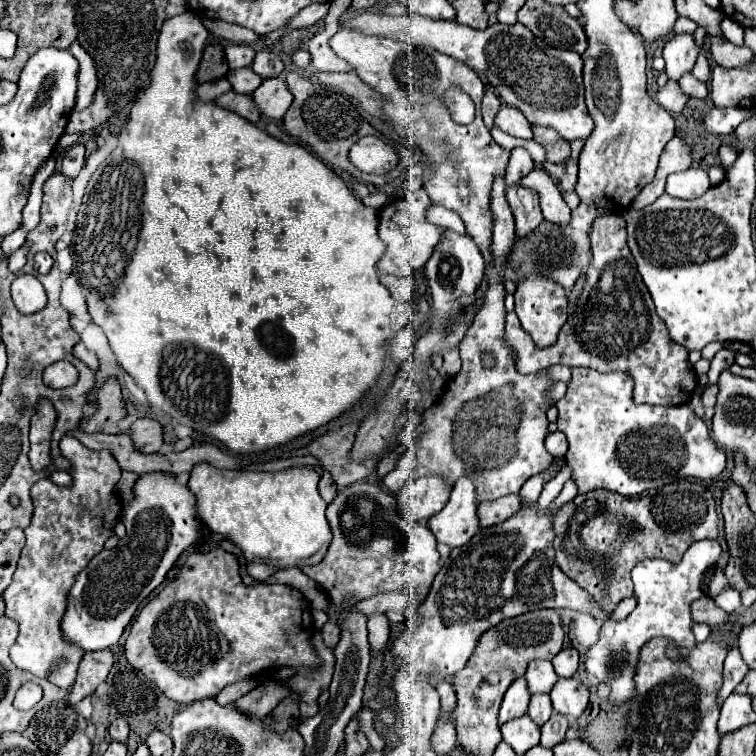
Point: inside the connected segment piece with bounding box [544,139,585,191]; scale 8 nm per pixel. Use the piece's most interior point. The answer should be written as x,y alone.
565,174

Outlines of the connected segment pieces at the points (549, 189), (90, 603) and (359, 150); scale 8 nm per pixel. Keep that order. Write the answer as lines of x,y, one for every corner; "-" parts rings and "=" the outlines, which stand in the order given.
532,169
520,181
520,185
530,187
538,193
544,219
548,219
552,223
560,223
560,225
566,225
570,221
570,209
564,203
562,195
560,195
560,189
558,189
556,181
544,169
=
148,473
138,479
134,501
122,507
122,523
126,525
126,537
118,541
116,553
92,557
68,591
68,609
60,629
68,643
84,651
98,651
118,643
138,605
164,581
180,553
198,541
202,527
196,517
194,495
168,473
=
362,137
350,149
350,161
364,173
388,173
398,163
396,151
376,137

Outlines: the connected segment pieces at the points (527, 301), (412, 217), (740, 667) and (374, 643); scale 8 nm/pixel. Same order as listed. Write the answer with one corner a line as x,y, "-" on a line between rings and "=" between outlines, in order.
532,275
518,283
514,297
516,297
516,315
520,317
522,329
532,337
532,341
538,347
548,347
548,345
556,343
558,331
566,323
566,317
568,317
566,291
554,281
548,281
540,275
=
418,189
412,193
404,193
400,199
394,199
380,209
378,235
386,243
386,253
378,261
380,271
386,271
386,273
398,275
398,277
408,277
426,265
426,261
434,253
434,249
440,243
440,237
444,233
444,229
440,225
426,221
428,207
430,207
428,193
424,189
=
734,645
728,651
728,657
724,661
724,685
720,687
720,693
718,693
718,705
734,691
734,687
744,679
746,673
748,673
748,667
742,661
742,655
740,655
738,647
=
372,615
368,619
368,631
370,631
370,639
368,639
370,649
372,651
384,651
388,647
388,635
390,635
386,615

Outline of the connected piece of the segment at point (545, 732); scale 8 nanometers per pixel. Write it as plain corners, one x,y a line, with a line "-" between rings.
552,713
552,717
546,721
546,725
542,727
542,739
540,745
546,749
552,749
554,745
558,745
560,741
564,741
564,733
568,729
568,719
562,717
560,713

